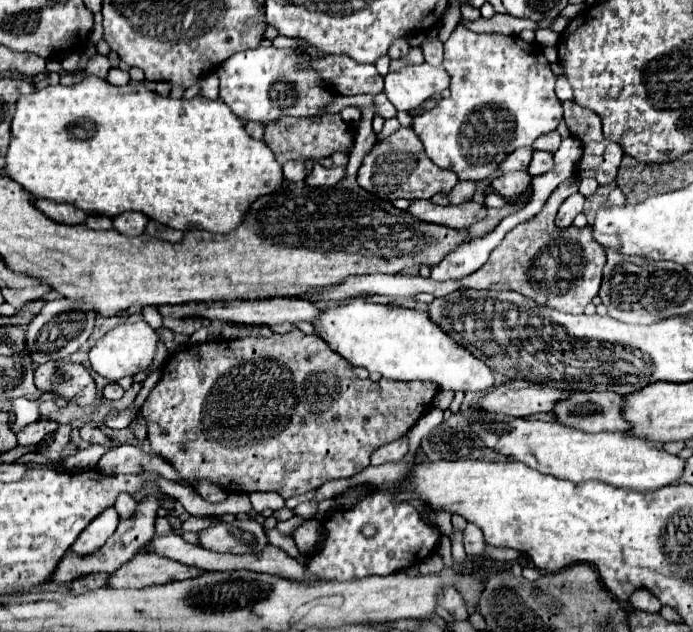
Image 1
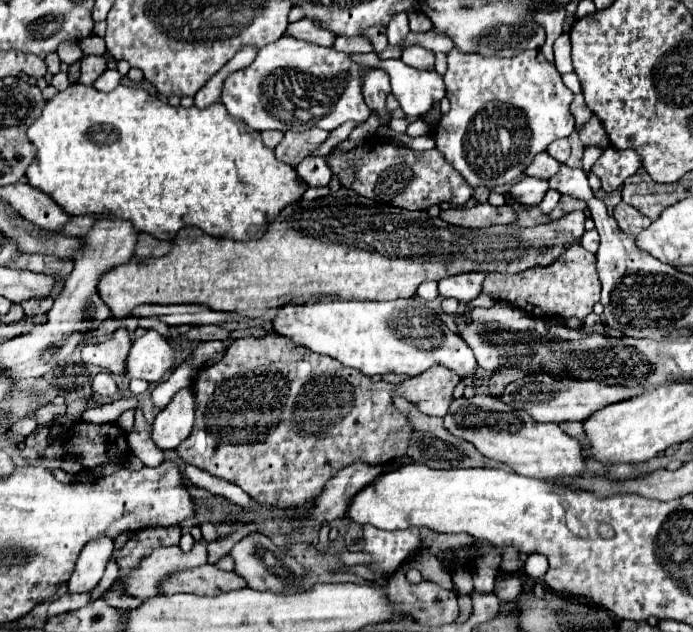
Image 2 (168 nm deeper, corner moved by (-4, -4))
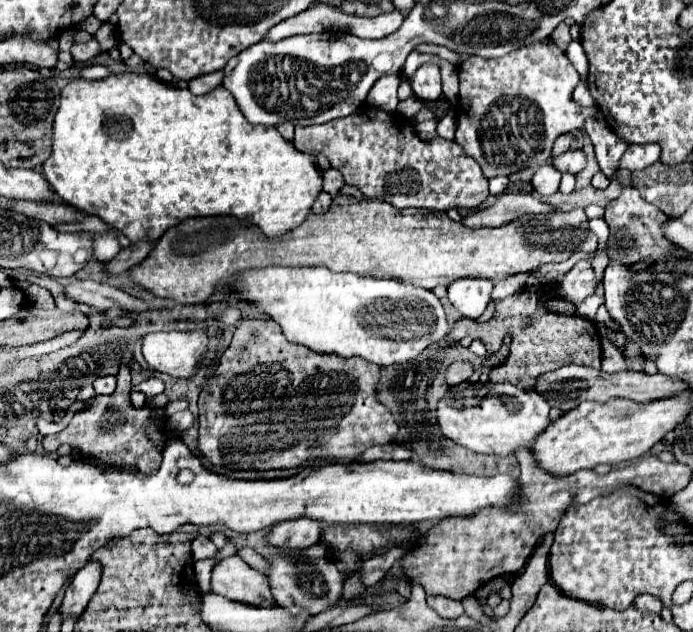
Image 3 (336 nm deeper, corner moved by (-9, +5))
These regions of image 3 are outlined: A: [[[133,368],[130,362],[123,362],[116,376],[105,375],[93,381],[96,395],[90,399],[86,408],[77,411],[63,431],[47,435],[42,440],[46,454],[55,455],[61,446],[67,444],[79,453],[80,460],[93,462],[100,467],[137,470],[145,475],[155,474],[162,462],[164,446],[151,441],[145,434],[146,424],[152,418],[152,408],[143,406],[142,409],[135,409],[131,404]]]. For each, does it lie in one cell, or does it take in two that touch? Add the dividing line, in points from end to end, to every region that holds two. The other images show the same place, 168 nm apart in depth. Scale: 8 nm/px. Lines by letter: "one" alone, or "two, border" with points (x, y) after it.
A: two, border (116, 375), (116, 384), (112, 392), (109, 394), (96, 394)

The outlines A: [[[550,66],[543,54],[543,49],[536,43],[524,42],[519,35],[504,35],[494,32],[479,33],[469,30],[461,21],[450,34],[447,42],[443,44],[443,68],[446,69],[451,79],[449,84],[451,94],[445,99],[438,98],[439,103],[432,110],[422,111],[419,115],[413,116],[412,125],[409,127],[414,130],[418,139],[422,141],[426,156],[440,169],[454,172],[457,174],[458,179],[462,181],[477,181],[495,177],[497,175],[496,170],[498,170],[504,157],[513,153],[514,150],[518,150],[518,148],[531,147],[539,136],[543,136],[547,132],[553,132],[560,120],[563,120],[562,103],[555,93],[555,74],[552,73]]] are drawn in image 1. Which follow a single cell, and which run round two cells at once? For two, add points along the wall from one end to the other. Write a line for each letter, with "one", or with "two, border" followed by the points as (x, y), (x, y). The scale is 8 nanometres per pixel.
A: one

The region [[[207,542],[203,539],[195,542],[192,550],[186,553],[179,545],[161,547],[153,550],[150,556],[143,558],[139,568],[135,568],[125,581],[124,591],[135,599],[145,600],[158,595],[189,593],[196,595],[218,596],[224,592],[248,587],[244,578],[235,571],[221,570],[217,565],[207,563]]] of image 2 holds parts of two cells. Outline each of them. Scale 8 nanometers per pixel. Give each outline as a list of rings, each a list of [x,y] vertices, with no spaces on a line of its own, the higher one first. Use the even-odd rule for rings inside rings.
[[[203,539],[195,542],[188,553],[183,552],[179,545],[153,550],[150,556],[143,558],[140,567],[132,570],[130,577],[127,577],[124,591],[135,599],[145,601],[163,595],[160,587],[167,577],[182,569],[207,564],[207,544]]]
[[[207,563],[177,571],[163,581],[160,589],[163,595],[189,593],[213,597],[243,587],[248,587],[248,583],[235,571],[228,572]]]

